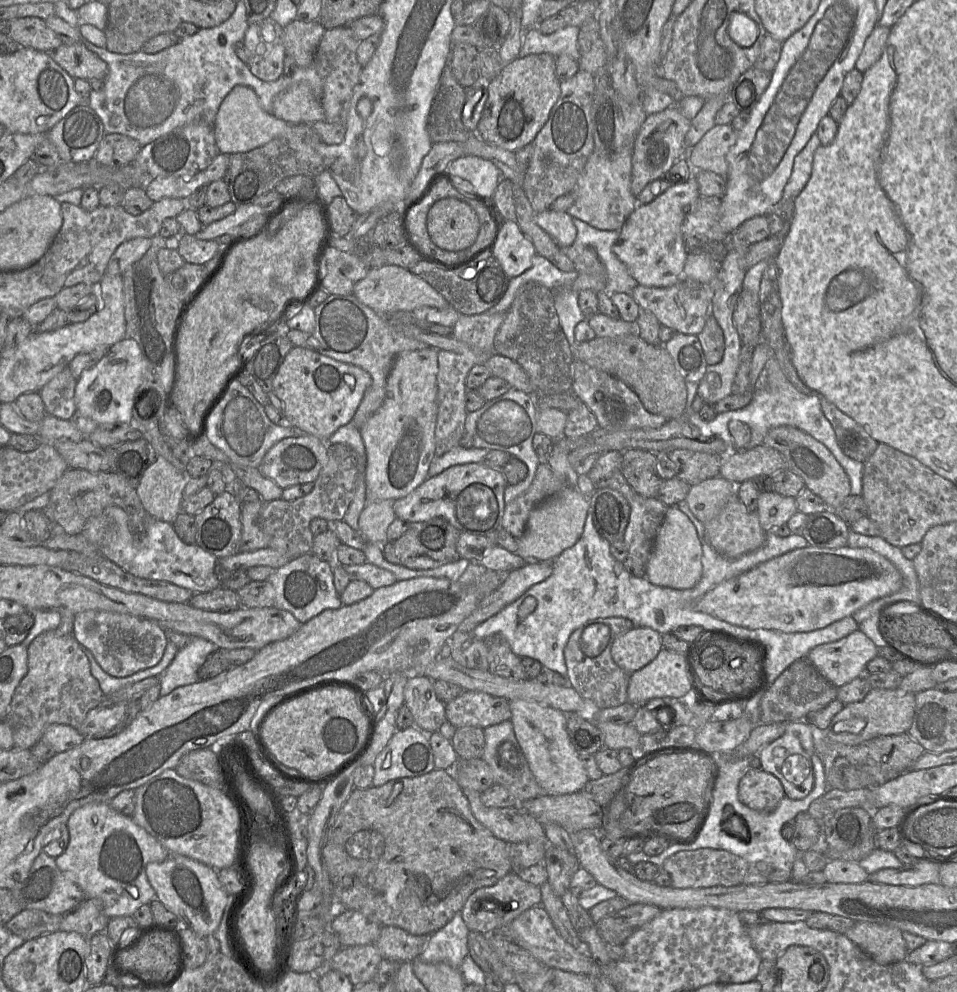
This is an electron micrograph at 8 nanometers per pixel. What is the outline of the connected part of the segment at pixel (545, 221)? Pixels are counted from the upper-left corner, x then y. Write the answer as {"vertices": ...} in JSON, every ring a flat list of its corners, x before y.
{"vertices":[[552,208,535,214,536,223,544,229,560,247,571,246,577,236,573,217,567,212]]}

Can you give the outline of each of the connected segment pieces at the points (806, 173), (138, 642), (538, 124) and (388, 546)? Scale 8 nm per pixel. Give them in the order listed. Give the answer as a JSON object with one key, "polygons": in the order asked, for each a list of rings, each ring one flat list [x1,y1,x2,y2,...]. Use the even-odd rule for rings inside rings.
{"polygons":[[[815,133,804,149,796,155,791,176,783,189,782,198,778,204,794,199,806,186,812,172,814,153,821,145,822,143]],[[87,610,74,615,72,633,81,646,92,652,106,673,118,678,158,664,168,642,167,631,152,620,99,610]],[[549,53,518,56,487,86,488,98,475,133,484,141,512,152,533,143,561,93,555,57]],[[442,518,410,523,399,538,382,545,382,551,385,559,392,564,417,570,437,568,461,558,456,549,460,534,461,531]]]}

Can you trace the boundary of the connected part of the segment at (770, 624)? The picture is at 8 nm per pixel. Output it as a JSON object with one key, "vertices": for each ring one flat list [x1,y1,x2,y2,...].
{"vertices":[[807,546,766,561,748,572,726,580,692,604,692,609,747,629,767,629,783,633,808,633,852,616,879,598,902,588,899,570,885,557,869,548,837,549]]}

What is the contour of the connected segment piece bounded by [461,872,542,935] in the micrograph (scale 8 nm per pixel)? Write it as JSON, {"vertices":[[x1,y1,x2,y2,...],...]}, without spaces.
{"vertices":[[510,872,493,886,475,890,467,898,461,915,470,931,487,935,500,928,507,928,513,922,511,915,508,915,508,908,514,906,517,909,520,906,521,915,524,911,541,905,541,901,540,886,522,880,517,872]]}

